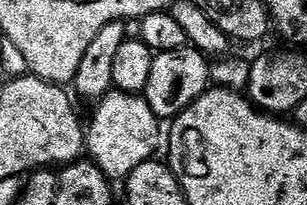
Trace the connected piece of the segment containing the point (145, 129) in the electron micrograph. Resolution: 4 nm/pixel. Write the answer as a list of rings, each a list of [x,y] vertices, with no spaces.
[[[117,90],[109,91],[109,94],[104,99],[101,99],[101,102],[99,103],[99,106],[96,108],[98,109],[95,114],[94,118],[91,122],[91,124],[88,124],[87,130],[86,130],[86,152],[89,156],[89,159],[95,163],[97,167],[99,167],[101,173],[105,175],[106,178],[110,180],[123,180],[127,178],[128,174],[134,170],[139,164],[142,164],[144,162],[149,161],[155,154],[153,154],[158,146],[158,138],[162,136],[162,130],[160,134],[160,120],[158,117],[156,117],[156,114],[153,112],[153,110],[150,108],[149,104],[145,99],[143,98],[143,95],[137,95],[137,94],[128,94],[128,93],[122,93]]]

